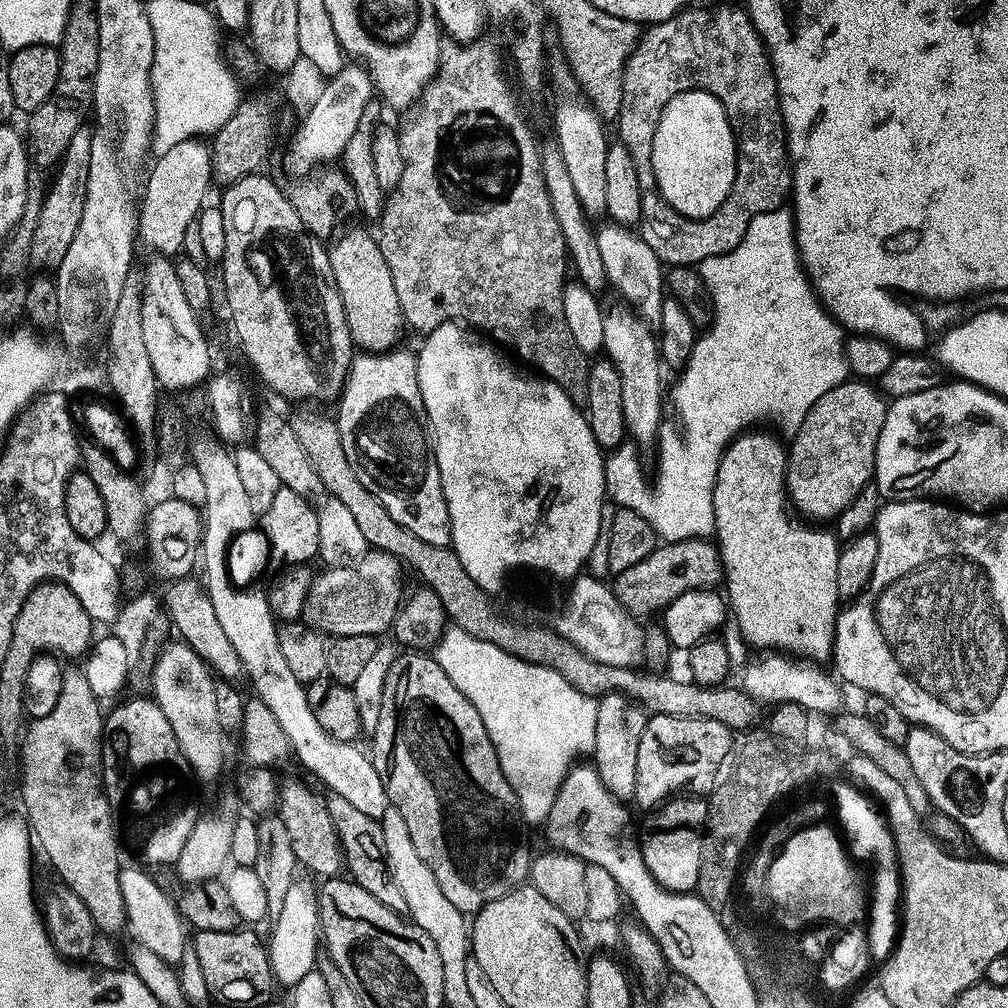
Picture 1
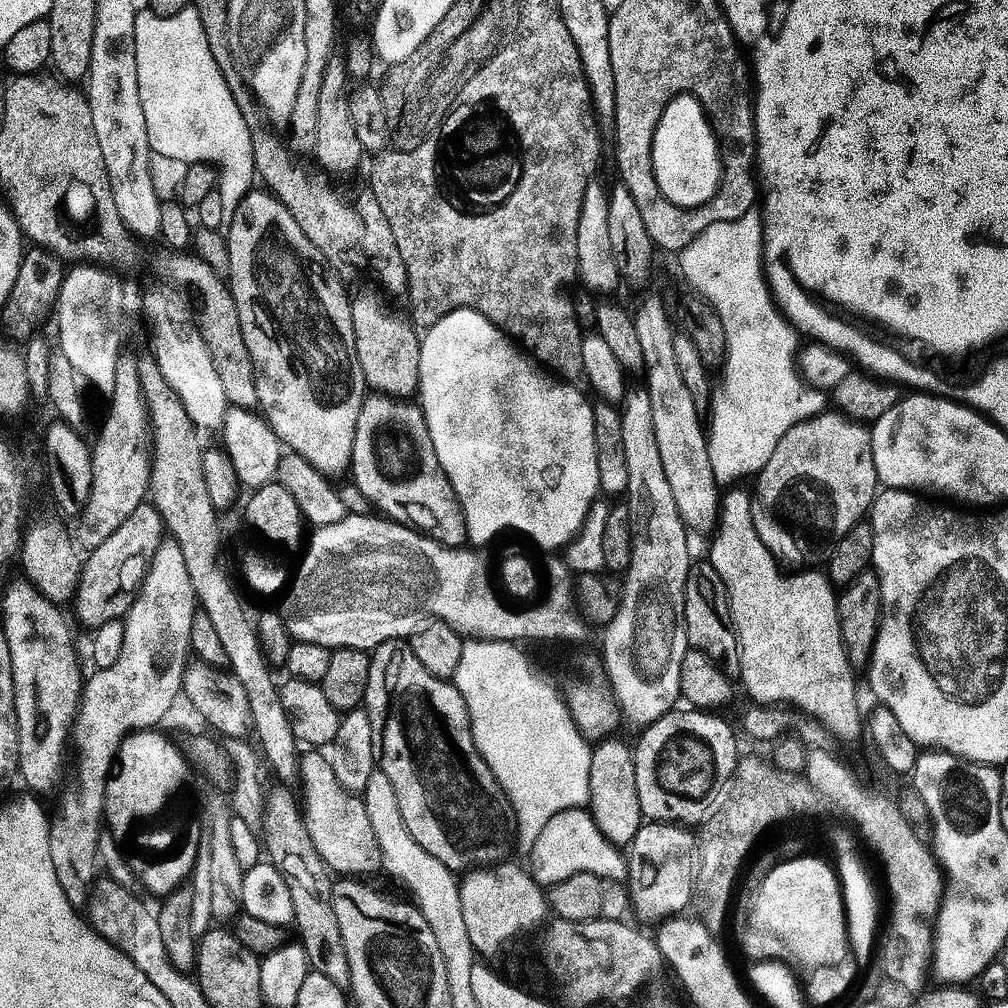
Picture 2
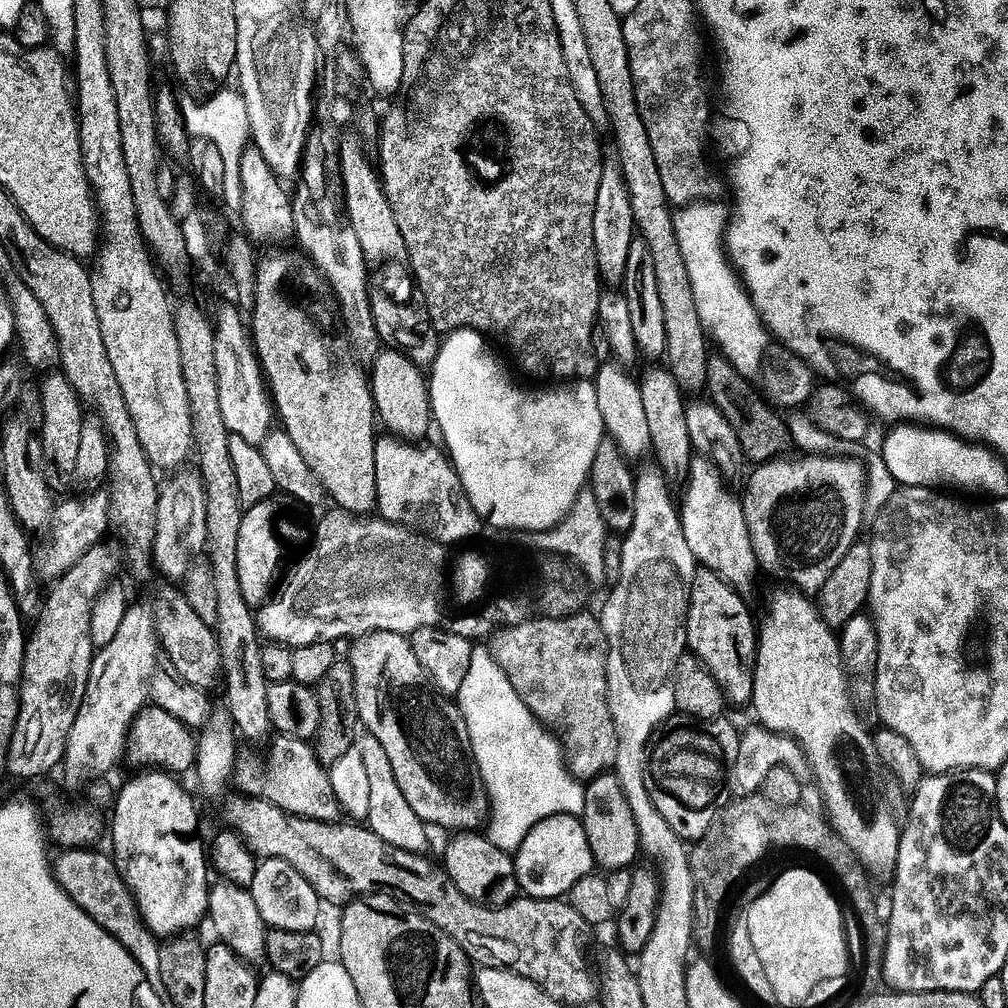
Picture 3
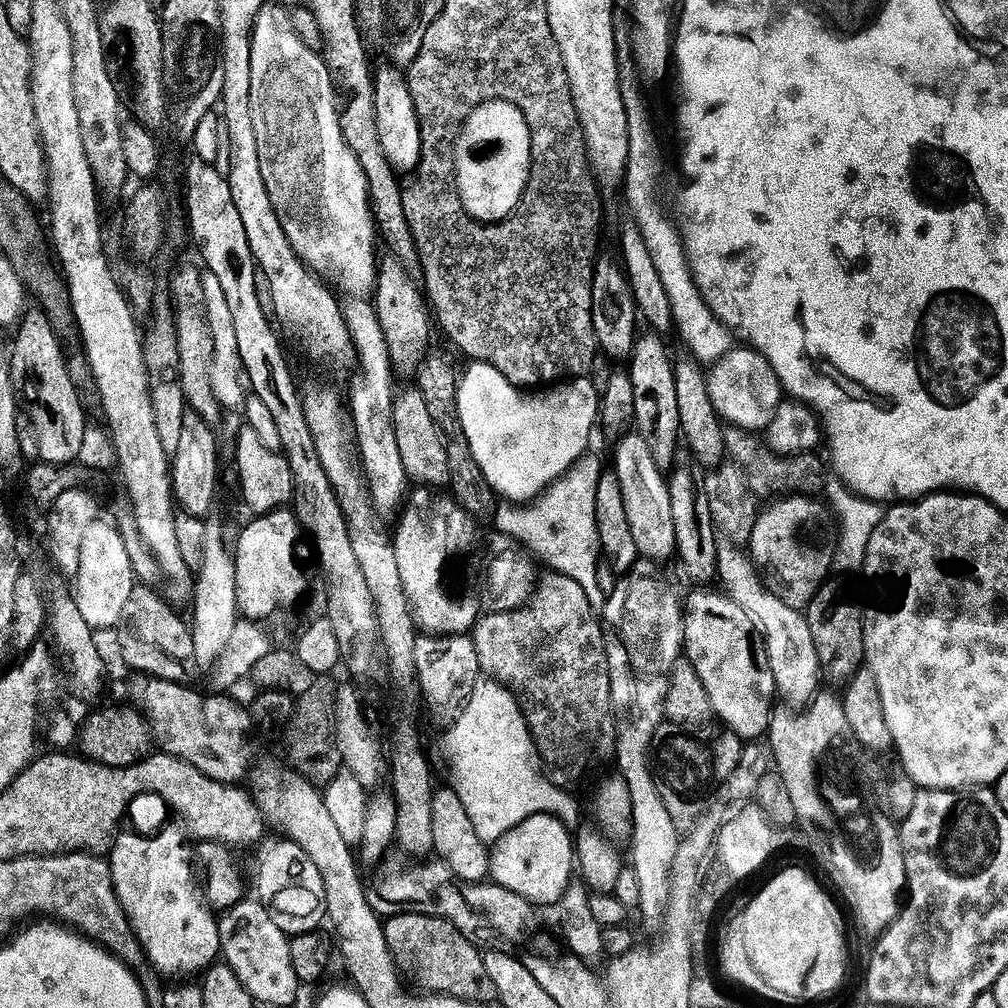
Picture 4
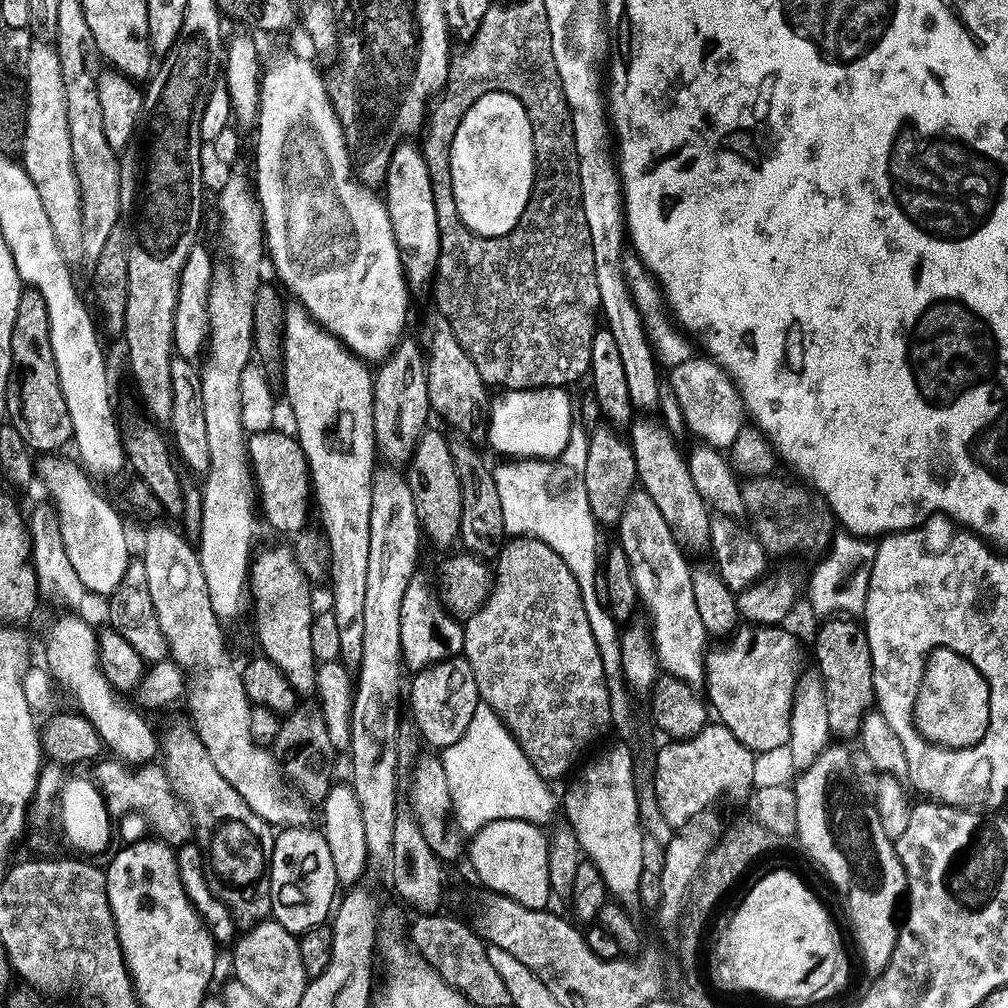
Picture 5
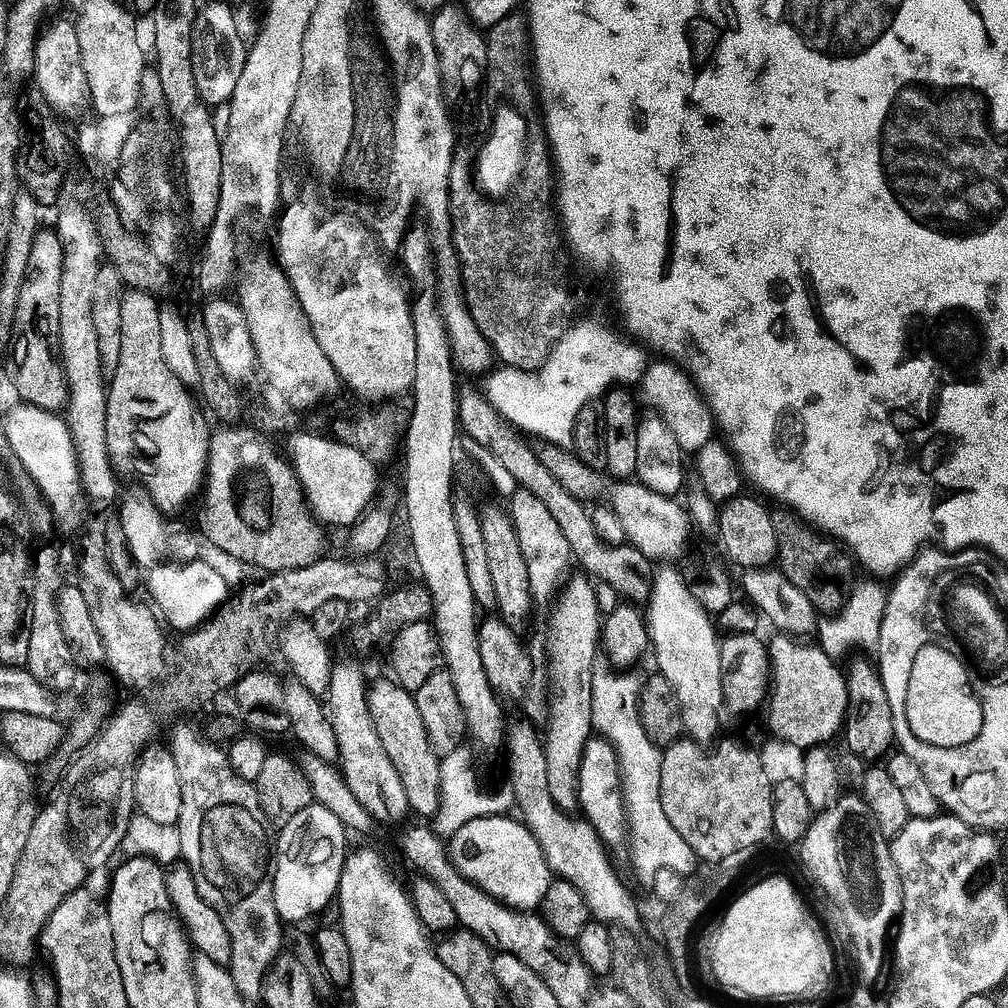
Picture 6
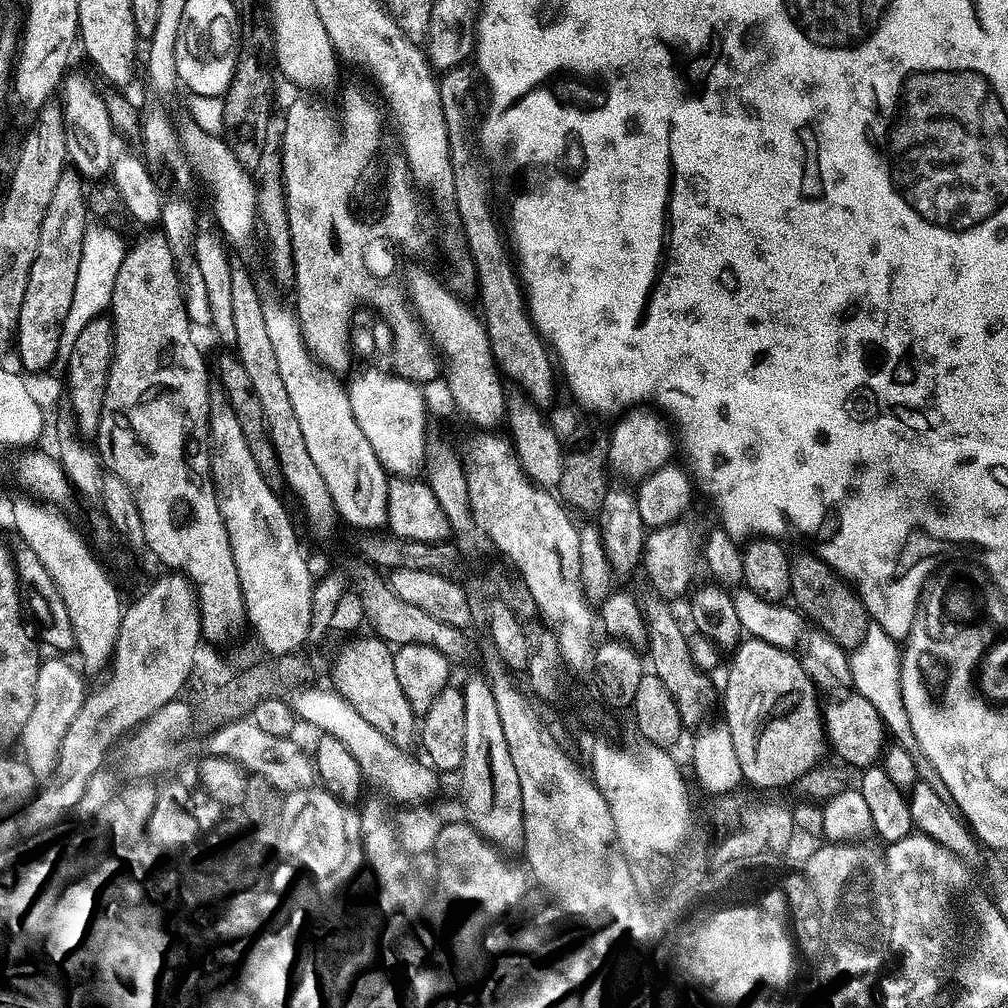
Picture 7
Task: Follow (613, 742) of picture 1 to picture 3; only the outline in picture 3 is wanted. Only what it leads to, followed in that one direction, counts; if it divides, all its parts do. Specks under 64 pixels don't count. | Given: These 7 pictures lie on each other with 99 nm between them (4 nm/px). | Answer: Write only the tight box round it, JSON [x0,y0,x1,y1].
[582,774,641,874]

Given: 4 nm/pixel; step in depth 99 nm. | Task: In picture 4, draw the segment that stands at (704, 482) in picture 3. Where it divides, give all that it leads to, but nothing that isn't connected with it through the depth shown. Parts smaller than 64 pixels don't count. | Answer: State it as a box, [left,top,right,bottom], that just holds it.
[717,540,822,709]

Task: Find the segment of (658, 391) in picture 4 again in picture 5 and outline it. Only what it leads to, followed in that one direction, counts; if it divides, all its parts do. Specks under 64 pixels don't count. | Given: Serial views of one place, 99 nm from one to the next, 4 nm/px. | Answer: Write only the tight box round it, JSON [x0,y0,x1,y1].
[630,419,713,553]

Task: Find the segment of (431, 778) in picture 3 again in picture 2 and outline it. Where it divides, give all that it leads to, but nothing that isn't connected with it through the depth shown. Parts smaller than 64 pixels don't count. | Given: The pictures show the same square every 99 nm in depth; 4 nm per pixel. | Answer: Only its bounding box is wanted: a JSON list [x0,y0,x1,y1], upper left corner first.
[363,639,518,874]

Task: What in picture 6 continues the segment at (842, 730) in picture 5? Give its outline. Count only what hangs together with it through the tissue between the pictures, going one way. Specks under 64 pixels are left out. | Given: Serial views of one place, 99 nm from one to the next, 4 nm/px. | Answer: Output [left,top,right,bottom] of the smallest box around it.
[844,658,895,763]

